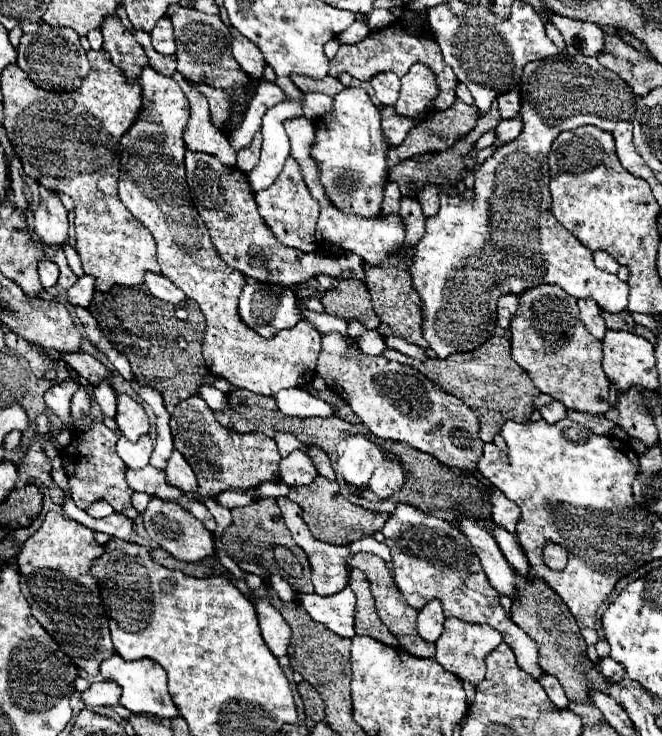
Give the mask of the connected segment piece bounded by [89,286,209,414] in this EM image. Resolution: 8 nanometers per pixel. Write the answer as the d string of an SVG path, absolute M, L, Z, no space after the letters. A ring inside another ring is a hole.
M115 286L109 292L95 292L89 312L111 346L129 360L137 384L153 386L161 392L169 414L181 400L195 394L209 374L201 356L205 316L193 300L187 304L169 304L151 296L145 286Z

